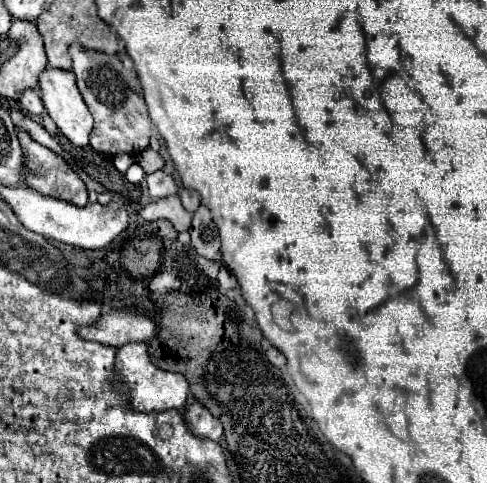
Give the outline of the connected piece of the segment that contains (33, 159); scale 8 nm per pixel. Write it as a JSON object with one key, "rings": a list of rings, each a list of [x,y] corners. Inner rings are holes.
{"rings":[[[20,128],[16,130],[22,146],[26,148],[26,162],[30,170],[30,174],[26,176],[28,186],[44,196],[64,200],[80,208],[86,206],[88,204],[86,186],[78,178],[78,174],[74,174],[68,162],[50,148],[30,140],[30,136],[24,130]]]}

